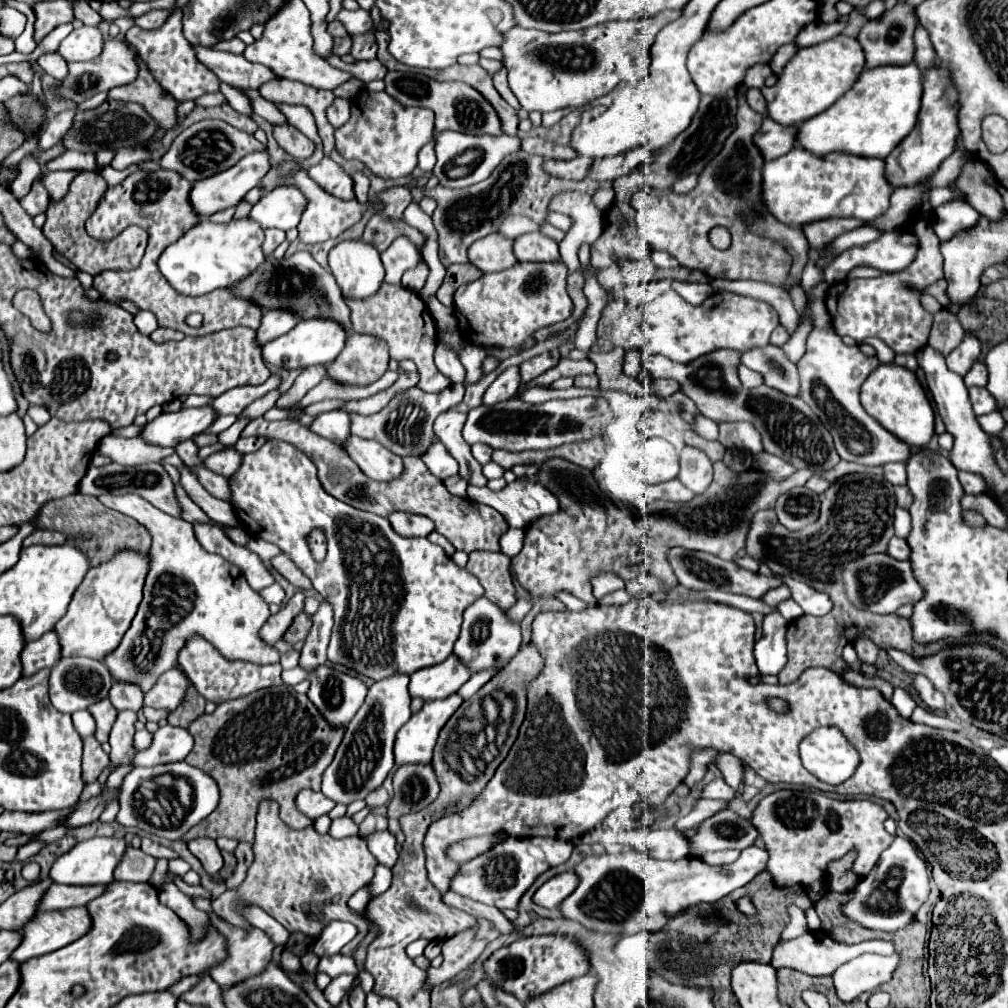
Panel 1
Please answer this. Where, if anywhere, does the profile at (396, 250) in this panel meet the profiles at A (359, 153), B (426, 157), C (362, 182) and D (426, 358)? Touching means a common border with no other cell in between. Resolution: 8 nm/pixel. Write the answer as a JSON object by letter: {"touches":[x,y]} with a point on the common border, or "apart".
{"A":"apart","B":"apart","C":"apart","D":{"touches":[393,284]}}

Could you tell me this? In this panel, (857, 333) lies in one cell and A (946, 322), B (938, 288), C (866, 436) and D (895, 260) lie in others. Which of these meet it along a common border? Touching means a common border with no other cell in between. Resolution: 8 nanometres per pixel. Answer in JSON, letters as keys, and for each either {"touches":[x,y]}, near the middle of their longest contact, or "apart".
{"A":{"touches":[931,328]},"B":{"touches":[934,282]},"C":{"touches":[831,318]},"D":{"touches":[906,266]}}

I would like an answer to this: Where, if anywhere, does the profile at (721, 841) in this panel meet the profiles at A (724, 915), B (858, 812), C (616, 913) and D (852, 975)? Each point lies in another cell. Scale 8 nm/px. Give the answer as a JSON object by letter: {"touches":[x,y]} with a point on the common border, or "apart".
{"A":"apart","B":{"touches":[754,827]},"C":{"touches":[695,857]},"D":"apart"}

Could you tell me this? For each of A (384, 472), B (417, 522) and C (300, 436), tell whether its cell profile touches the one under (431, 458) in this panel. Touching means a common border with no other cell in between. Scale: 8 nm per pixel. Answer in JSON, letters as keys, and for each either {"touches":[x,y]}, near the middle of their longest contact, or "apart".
{"A":"apart","B":"apart","C":{"touches":[428,469]}}

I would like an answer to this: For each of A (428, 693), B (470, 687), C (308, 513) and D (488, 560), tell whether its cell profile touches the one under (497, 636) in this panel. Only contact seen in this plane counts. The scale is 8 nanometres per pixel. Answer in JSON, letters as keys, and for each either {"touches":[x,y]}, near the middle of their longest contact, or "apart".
{"A":{"touches":[463,663]},"B":{"touches":[484,670]},"C":{"touches":[462,621]},"D":{"touches":[495,603]}}

